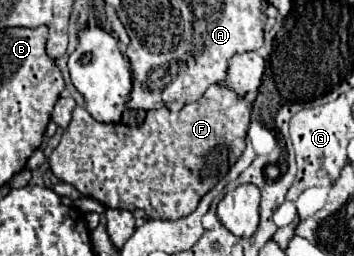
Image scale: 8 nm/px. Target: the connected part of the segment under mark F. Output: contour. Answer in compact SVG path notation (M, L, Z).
M220 84L210 86L200 100L178 112L150 110L138 128L98 122L86 108L76 106L68 130L50 156L50 170L58 180L76 186L82 196L90 196L106 208L130 212L142 208L148 218L178 220L192 214L202 196L238 160L248 122L246 100Z

